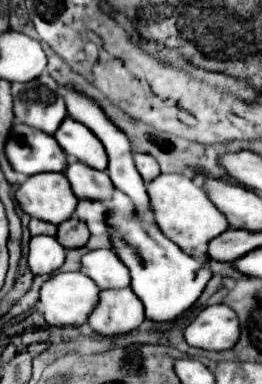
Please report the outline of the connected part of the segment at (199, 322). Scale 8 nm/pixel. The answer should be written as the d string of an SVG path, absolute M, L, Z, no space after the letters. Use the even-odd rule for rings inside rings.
M226 304L208 306L190 322L184 338L190 346L202 350L230 350L240 340L240 320Z

